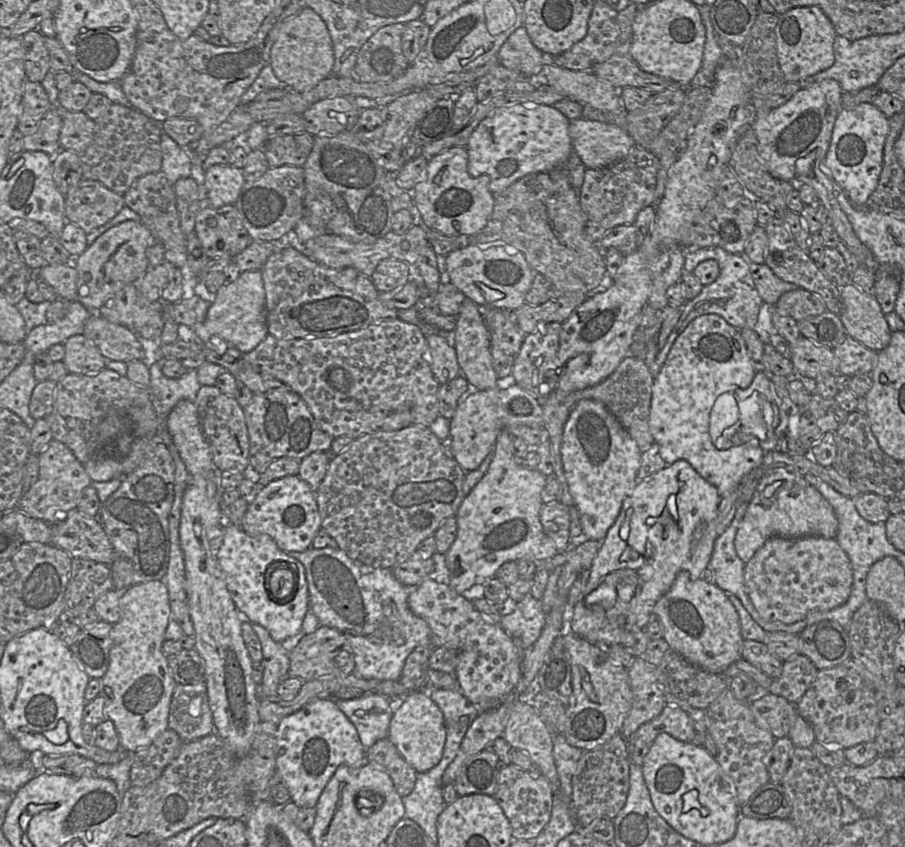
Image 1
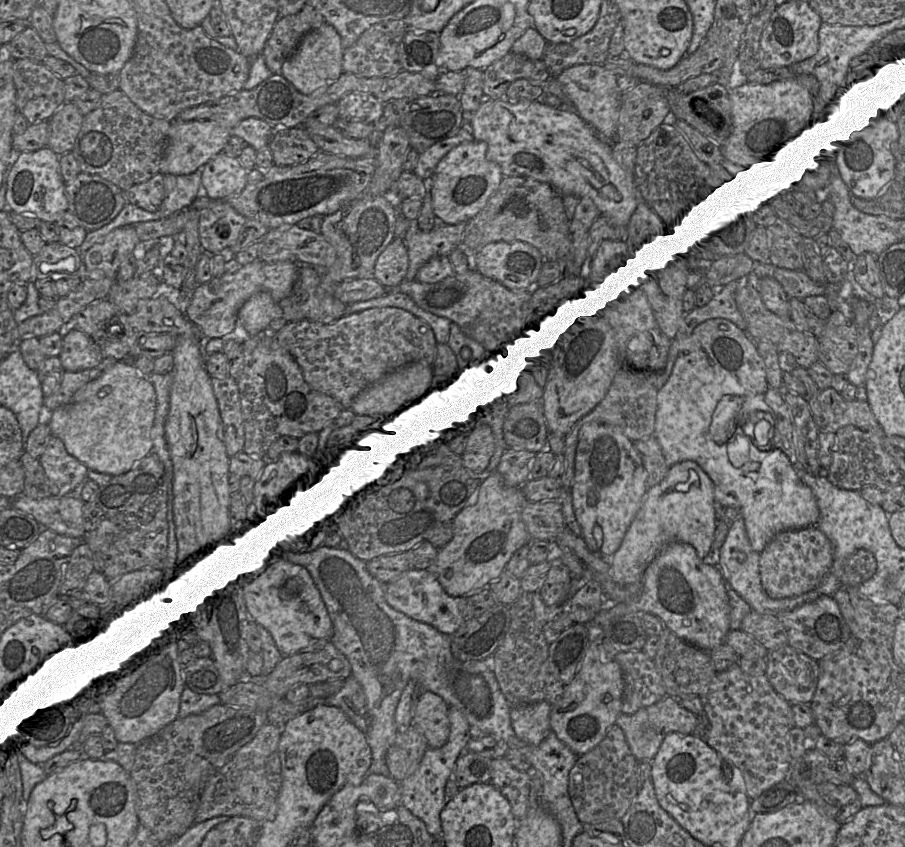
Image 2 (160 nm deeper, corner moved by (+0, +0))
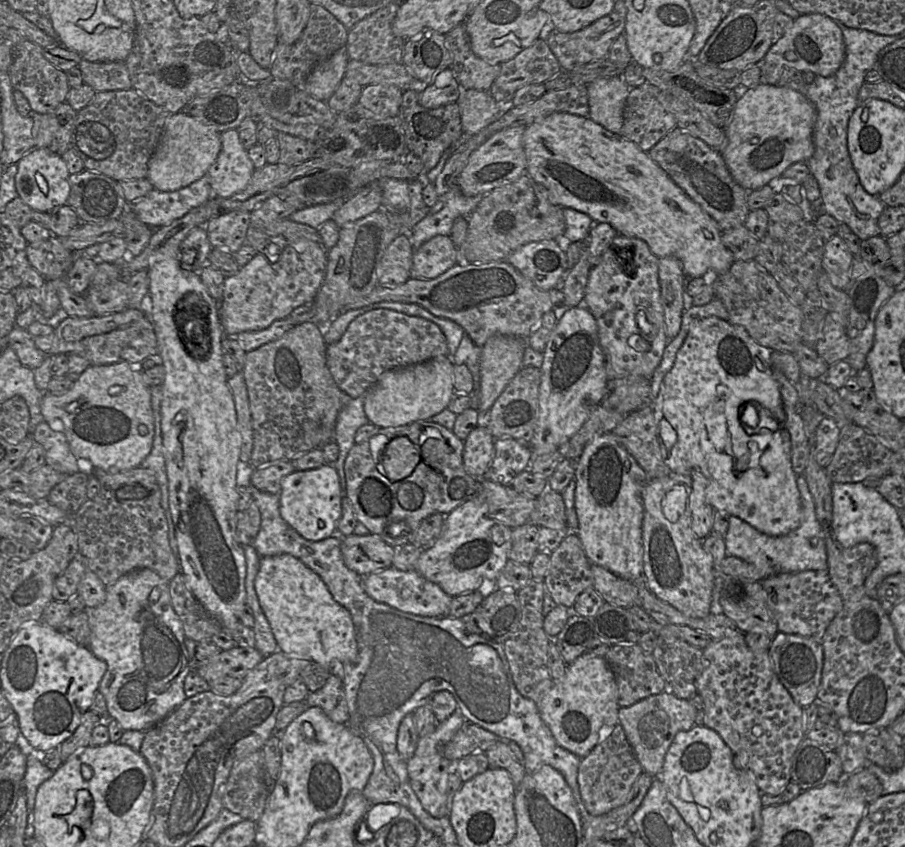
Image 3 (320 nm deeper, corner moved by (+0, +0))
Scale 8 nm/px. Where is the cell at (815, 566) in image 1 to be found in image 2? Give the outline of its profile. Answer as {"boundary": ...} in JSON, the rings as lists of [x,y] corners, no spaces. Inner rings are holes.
{"boundary":[[[817,526],[781,531],[760,553],[761,583],[772,599],[799,596],[816,588],[830,570],[832,563],[832,544]]]}

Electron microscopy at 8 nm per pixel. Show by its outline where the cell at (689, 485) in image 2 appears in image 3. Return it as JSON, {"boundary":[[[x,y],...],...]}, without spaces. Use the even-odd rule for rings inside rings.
{"boundary":[[[693,470],[690,477],[692,530],[695,536],[703,541],[713,531],[715,510],[705,500],[705,491],[708,484],[706,477],[699,470]]]}

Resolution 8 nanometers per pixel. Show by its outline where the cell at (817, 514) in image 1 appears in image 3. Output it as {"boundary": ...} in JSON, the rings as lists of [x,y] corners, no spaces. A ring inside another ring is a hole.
{"boundary":[[[716,316],[699,320],[690,328],[652,405],[659,448],[663,461],[671,472],[690,476],[693,470],[699,470],[708,481],[705,491],[706,503],[714,510],[736,516],[768,536],[782,536],[799,527],[802,520],[802,503],[797,488],[797,476],[791,464],[790,434],[783,426],[786,420],[784,403],[773,378],[773,367],[767,352],[743,326]],[[747,403],[756,403],[769,410],[779,422],[780,428],[772,433],[748,435],[740,420],[741,408]],[[662,419],[677,433],[677,443],[670,450],[660,437],[659,423]]]}

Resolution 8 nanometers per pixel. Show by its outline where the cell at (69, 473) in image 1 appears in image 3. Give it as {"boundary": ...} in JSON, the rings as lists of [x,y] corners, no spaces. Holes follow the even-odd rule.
{"boundary":[[[47,422],[39,423],[32,437],[45,450],[45,464],[64,474],[74,474],[79,471],[77,458],[72,453],[63,432],[56,432]]]}

